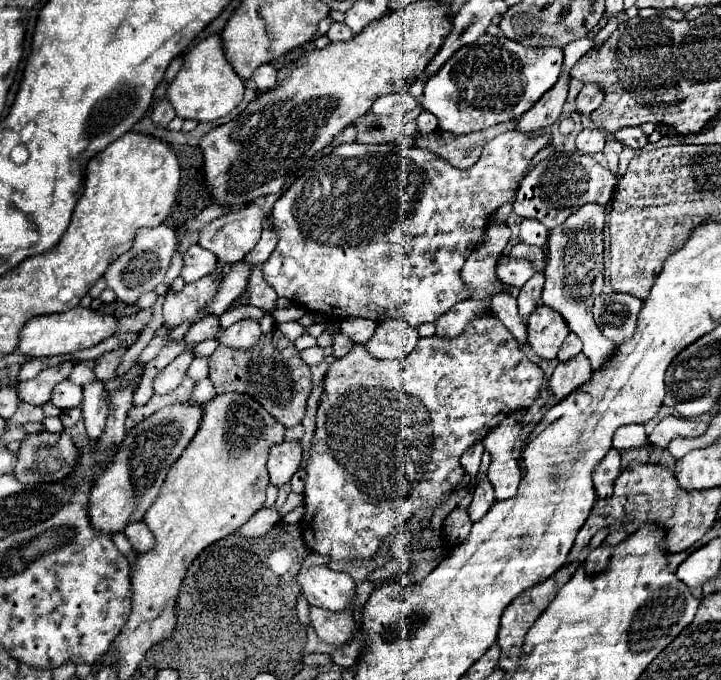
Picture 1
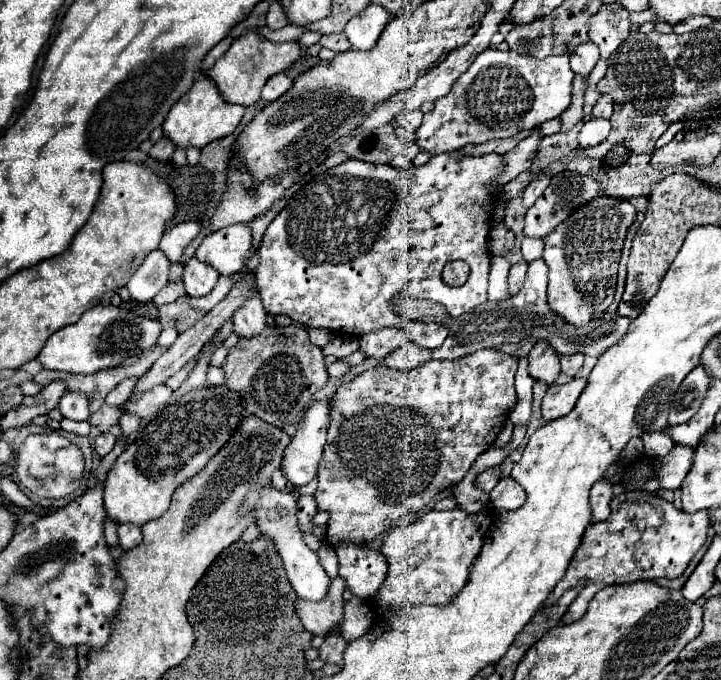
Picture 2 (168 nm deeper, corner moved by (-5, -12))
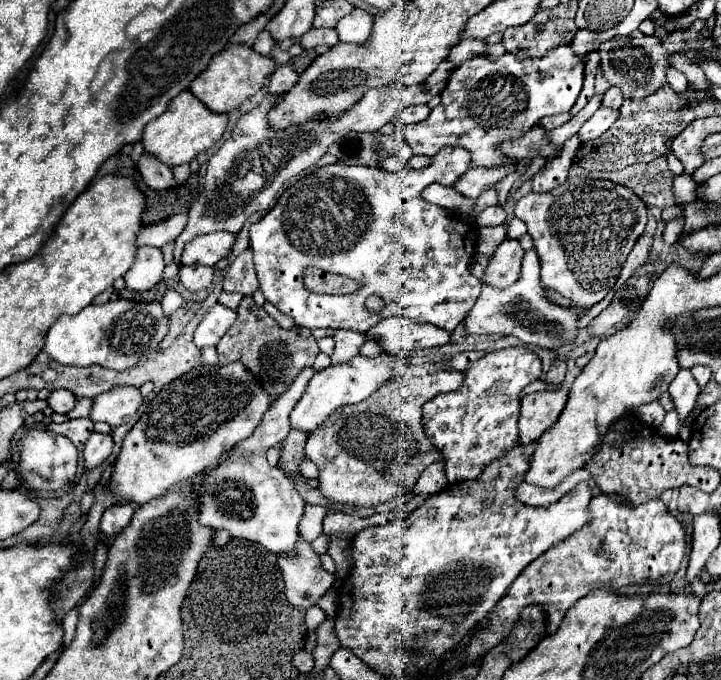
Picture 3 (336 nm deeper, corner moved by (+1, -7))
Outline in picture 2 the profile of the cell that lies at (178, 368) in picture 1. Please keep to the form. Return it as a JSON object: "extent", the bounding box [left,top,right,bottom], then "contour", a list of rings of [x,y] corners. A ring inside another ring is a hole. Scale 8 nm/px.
{"extent":[126,384,174,418],"contour":[[[166,384],[148,390],[146,394],[142,394],[140,398],[132,400],[130,404],[126,404],[126,412],[136,414],[140,418],[152,418],[154,414],[158,414],[162,408],[166,408],[170,404],[174,390],[168,388]]]}

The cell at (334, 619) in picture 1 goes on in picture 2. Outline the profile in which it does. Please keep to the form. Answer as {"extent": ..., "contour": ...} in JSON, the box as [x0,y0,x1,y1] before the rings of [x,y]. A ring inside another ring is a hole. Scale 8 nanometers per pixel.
{"extent":[296,576,346,636],"contour":[[[338,576],[330,582],[328,596],[322,602],[308,602],[308,600],[298,600],[296,610],[298,616],[304,624],[304,628],[312,636],[330,636],[336,626],[344,622],[344,600],[342,592],[346,588],[346,582]]]}

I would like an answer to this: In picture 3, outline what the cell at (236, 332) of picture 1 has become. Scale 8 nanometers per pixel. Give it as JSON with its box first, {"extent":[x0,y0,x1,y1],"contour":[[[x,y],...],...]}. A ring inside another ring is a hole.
{"extent":[222,249,258,295],"contour":[[[252,249],[242,251],[228,267],[222,285],[226,291],[240,291],[242,295],[252,295],[258,289],[258,279],[252,263]]]}

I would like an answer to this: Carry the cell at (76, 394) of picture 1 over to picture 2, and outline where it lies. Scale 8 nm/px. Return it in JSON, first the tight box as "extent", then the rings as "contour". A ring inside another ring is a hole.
{"extent":[60,392,90,420],"contour":[[[64,392],[64,396],[60,398],[60,412],[64,418],[70,420],[88,420],[90,416],[90,408],[88,408],[88,398],[82,392]]]}

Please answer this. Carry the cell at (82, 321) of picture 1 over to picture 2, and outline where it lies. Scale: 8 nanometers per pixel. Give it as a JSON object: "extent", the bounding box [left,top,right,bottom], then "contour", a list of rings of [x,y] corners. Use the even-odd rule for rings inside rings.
{"extent":[36,304,160,374],"contour":[[[98,304],[90,312],[84,312],[76,324],[54,332],[46,340],[42,352],[36,356],[36,360],[48,370],[90,374],[90,372],[98,372],[102,368],[114,368],[124,358],[136,356],[136,354],[152,348],[156,344],[158,336],[160,336],[160,324],[156,320],[136,316],[124,308]]]}

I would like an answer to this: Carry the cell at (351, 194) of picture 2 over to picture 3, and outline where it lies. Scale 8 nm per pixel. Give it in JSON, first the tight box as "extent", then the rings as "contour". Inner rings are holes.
{"extent":[250,147,480,333],"contour":[[[446,147],[432,157],[430,167],[420,171],[388,173],[380,167],[348,167],[334,163],[302,177],[282,193],[278,203],[260,221],[250,227],[250,247],[254,251],[254,265],[266,301],[306,329],[332,327],[364,333],[386,317],[402,315],[412,321],[434,323],[436,327],[452,333],[480,297],[480,281],[470,273],[470,263],[476,253],[476,229],[474,225],[456,219],[446,209],[428,205],[420,193],[430,183],[454,185],[468,167],[468,151],[460,147]],[[310,265],[330,273],[348,275],[360,283],[360,289],[348,295],[318,295],[302,283],[302,271]],[[372,293],[384,299],[384,307],[378,313],[366,311],[364,305]]]}

